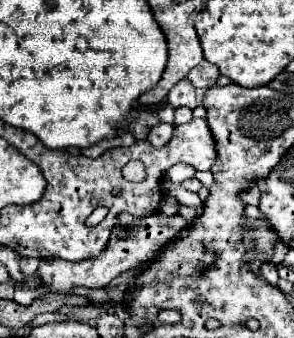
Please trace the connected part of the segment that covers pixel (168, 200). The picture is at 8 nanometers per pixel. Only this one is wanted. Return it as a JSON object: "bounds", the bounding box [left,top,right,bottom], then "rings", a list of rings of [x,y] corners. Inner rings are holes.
{"bounds":[161,196,179,216],"rings":[[[165,196],[161,202],[161,212],[167,216],[175,216],[179,214],[179,202],[175,196]]]}

